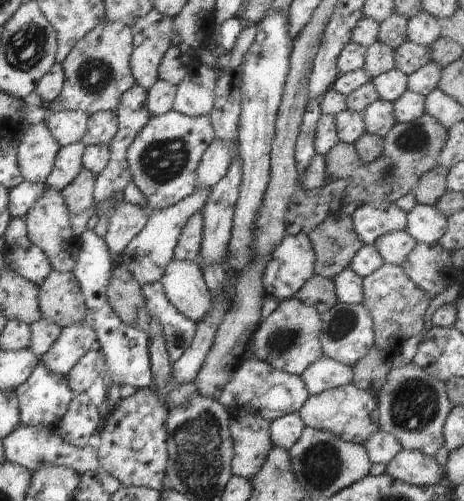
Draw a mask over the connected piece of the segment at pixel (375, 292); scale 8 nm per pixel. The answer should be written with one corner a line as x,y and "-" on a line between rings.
388,262
363,279
363,294
362,305
369,311
373,321
374,345
386,351
385,355
392,361
393,357
400,353
403,343
424,329
424,313
432,298
405,274
402,265
389,264

